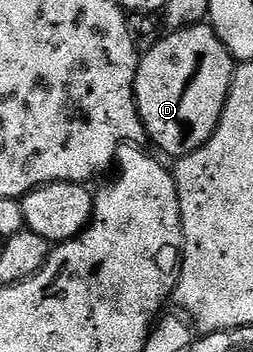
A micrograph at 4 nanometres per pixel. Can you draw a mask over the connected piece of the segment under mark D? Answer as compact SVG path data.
M207 23L186 25L183 29L168 32L160 36L149 52L140 56L139 70L135 76L135 102L143 132L149 141L151 137L152 143L160 149L160 154L168 153L171 159L178 159L197 151L197 147L209 140L221 119L236 68L235 58Z

